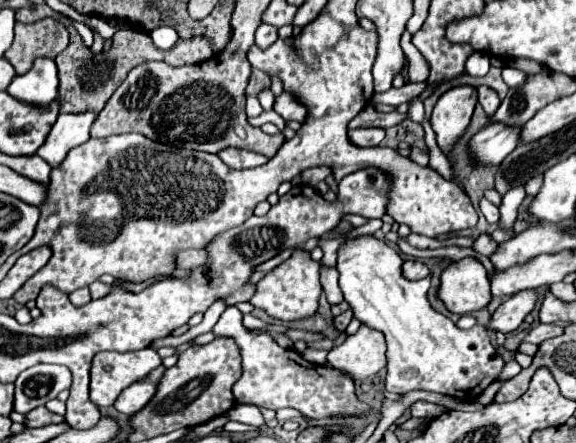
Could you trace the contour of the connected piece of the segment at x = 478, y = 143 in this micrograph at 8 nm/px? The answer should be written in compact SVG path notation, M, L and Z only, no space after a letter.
M489 124L471 140L471 154L481 166L499 166L501 160L521 144L521 128Z

